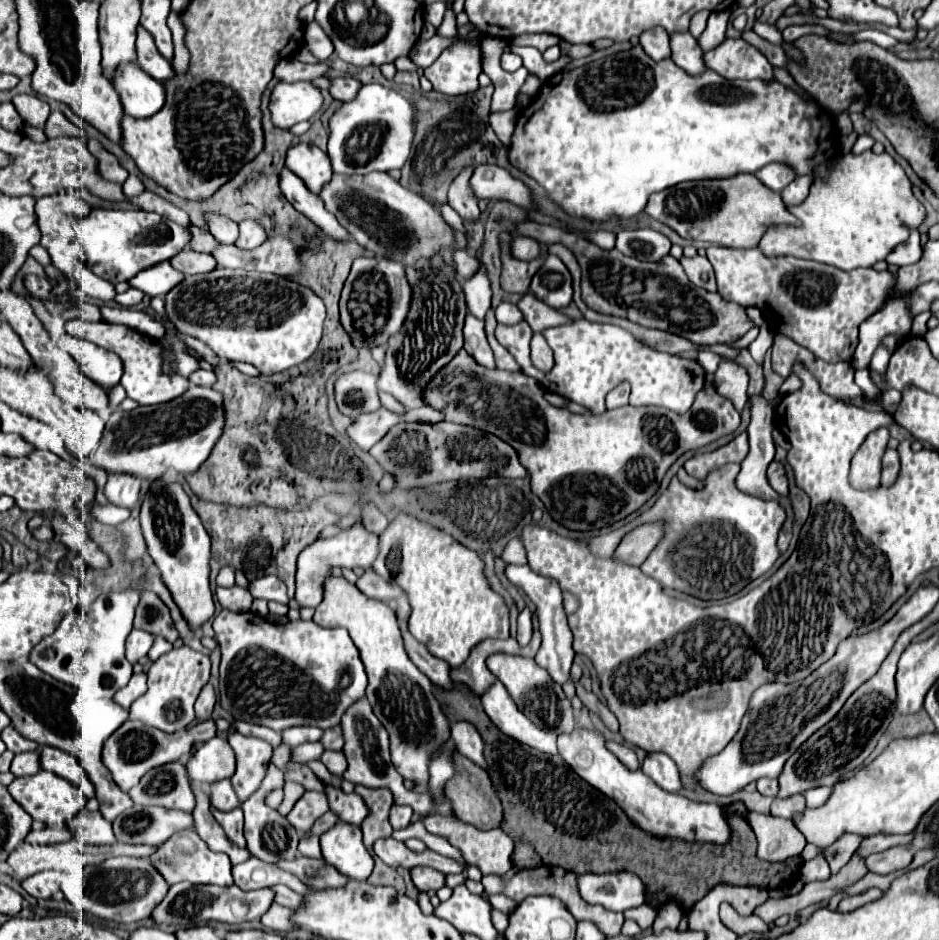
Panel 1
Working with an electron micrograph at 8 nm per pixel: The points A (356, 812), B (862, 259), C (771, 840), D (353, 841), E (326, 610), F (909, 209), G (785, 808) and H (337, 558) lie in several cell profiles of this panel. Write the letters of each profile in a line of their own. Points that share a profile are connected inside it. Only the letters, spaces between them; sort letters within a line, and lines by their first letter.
A
B F
C
D
E
G
H

